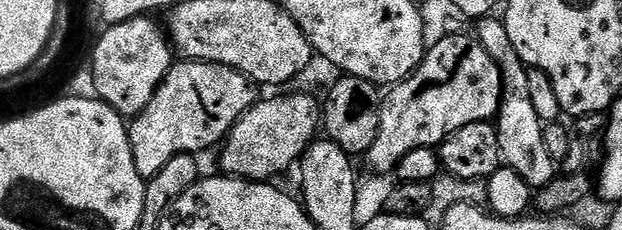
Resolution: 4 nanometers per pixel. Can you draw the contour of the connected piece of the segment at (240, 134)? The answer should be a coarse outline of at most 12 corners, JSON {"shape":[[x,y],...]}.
{"shape":[[315,96],[257,100],[224,138],[220,165],[271,182],[317,140]]}

